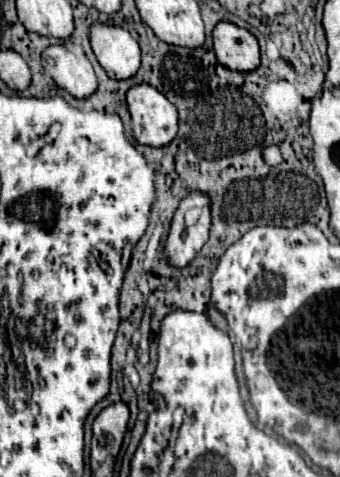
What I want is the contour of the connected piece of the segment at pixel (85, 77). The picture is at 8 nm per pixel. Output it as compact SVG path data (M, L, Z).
M64 44L48 46L42 52L42 64L54 82L76 98L90 96L98 86L90 60L84 54L74 54Z

